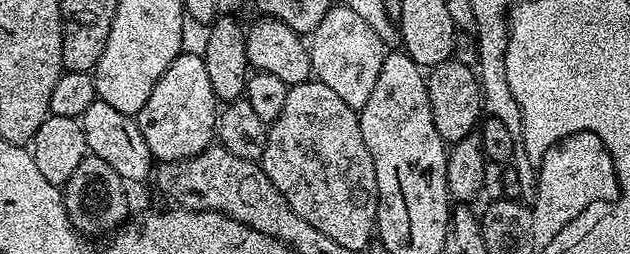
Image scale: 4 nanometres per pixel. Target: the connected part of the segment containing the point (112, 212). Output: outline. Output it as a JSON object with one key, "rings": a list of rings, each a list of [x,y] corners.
{"rings":[[[86,154],[83,162],[79,162],[79,167],[75,169],[75,174],[71,174],[71,178],[63,185],[65,209],[73,227],[82,237],[94,238],[93,236],[101,236],[104,232],[112,234],[130,219],[129,196],[125,193],[125,188],[126,181],[115,170],[111,170],[103,158]]]}

